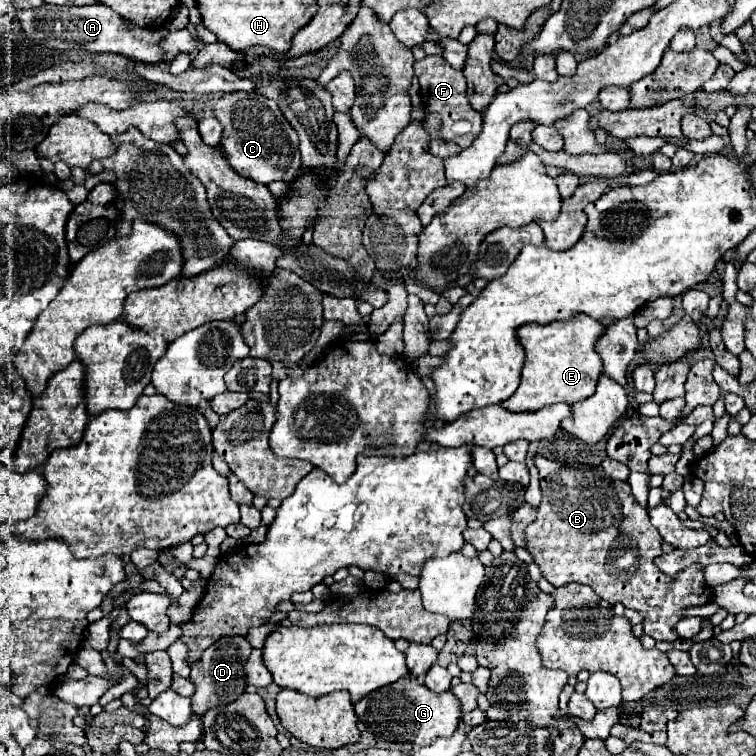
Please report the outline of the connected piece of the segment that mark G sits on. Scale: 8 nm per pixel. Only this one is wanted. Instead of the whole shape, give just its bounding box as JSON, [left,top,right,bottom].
[354,676,462,746]

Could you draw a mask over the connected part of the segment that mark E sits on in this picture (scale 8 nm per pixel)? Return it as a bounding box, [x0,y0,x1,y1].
[502,314,606,412]

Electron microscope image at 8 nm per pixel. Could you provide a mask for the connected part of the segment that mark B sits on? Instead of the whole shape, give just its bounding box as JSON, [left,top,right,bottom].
[526,454,707,642]

